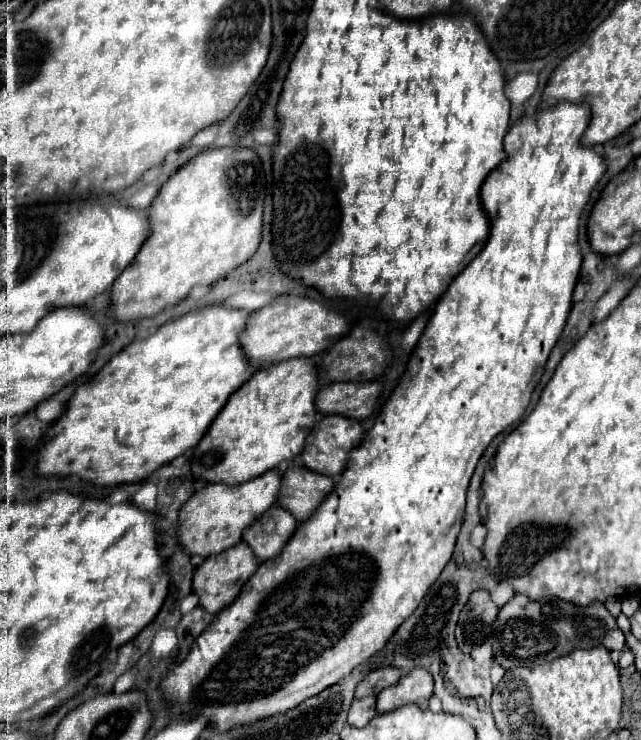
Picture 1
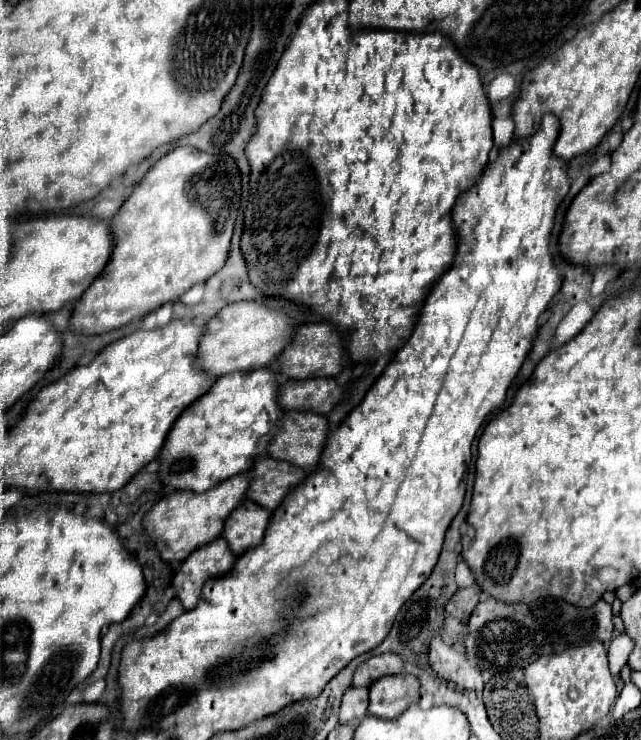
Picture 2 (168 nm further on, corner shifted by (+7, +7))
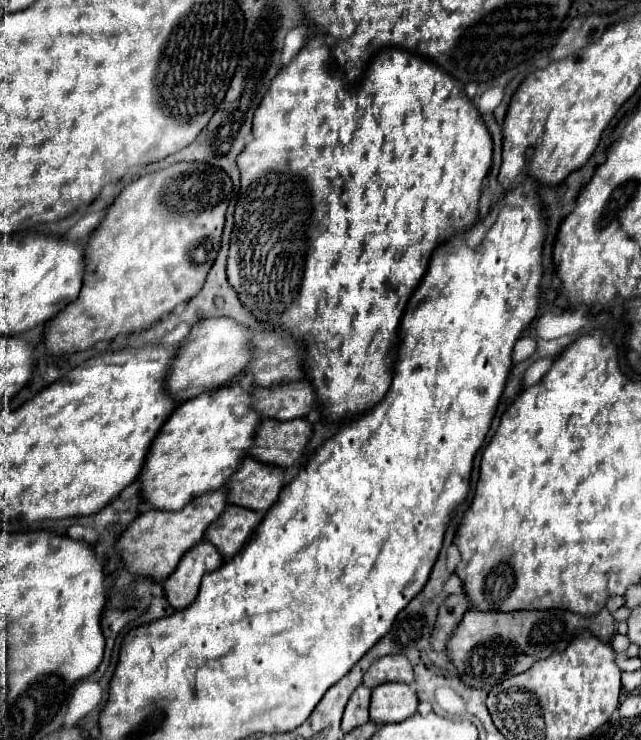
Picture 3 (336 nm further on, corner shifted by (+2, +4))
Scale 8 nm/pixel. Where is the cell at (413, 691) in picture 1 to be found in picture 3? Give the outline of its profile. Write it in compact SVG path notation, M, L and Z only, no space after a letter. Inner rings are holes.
M386 682L372 690L370 720L376 724L396 724L418 710L416 692L404 682Z

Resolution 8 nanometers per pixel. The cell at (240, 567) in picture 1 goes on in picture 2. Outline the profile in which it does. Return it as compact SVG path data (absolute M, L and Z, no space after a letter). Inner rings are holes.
M223 537L201 545L195 549L179 567L179 571L173 577L173 587L177 593L177 599L181 599L181 605L185 609L193 609L199 601L201 587L207 579L221 577L233 567L235 555L231 553L227 541Z

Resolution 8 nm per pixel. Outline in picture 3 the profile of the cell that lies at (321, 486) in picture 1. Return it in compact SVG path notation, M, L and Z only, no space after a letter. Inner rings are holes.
M246 456L228 482L228 502L256 512L268 512L284 486L284 468Z

